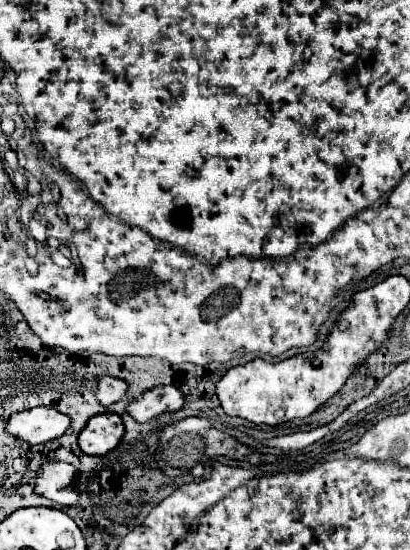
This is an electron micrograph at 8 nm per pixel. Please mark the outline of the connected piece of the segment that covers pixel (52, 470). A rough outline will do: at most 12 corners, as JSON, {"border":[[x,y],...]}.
{"border":[[49,462],[35,490],[61,506],[75,506],[75,466]]}

